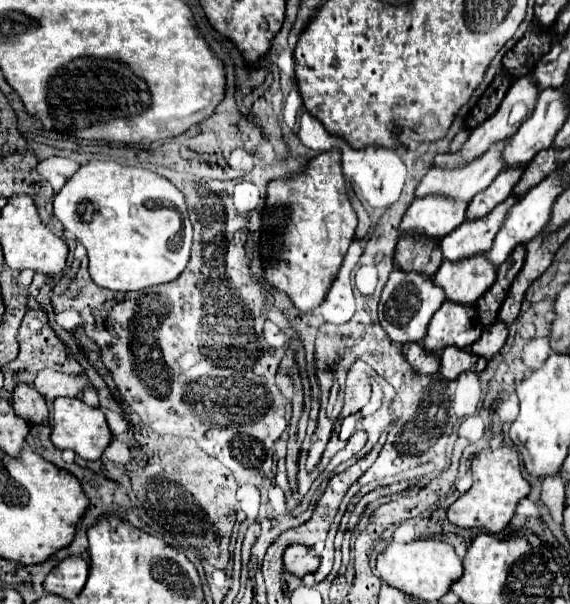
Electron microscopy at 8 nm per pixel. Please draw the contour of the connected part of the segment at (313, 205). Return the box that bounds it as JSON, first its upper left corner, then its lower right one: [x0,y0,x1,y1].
[259,148,357,312]

